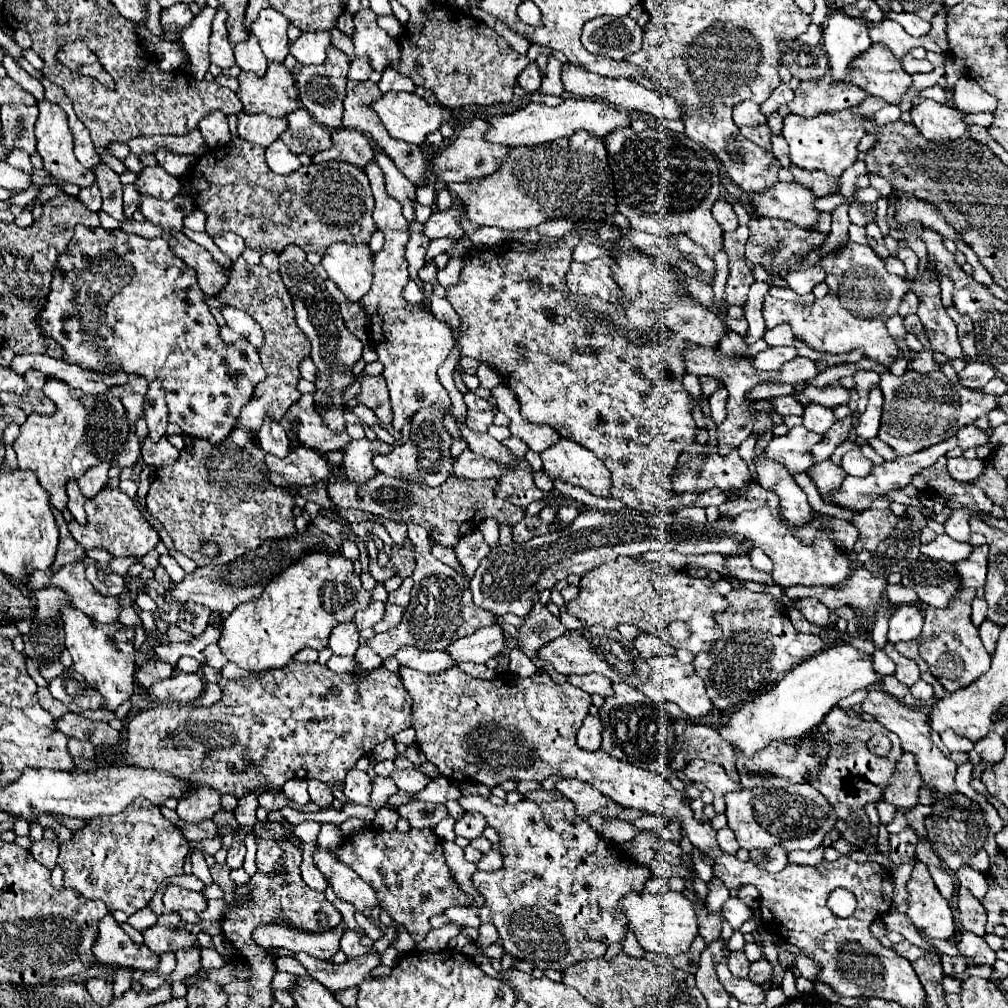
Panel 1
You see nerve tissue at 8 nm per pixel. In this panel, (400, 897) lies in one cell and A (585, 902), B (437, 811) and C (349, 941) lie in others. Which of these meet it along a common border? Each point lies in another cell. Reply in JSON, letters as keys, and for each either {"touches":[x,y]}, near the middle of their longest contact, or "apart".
{"A":{"touches":[456,905]},"B":{"touches":[423,828]},"C":"apart"}

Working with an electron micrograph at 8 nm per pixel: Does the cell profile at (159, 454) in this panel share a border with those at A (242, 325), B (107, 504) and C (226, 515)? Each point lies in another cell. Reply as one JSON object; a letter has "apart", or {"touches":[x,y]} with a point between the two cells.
{"A":"apart","B":"apart","C":{"touches":[172,463]}}

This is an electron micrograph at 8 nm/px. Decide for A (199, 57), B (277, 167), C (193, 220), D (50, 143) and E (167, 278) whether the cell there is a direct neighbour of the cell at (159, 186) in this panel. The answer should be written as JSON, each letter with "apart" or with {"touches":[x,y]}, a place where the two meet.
{"A":"apart","B":"apart","C":"apart","D":"apart","E":"apart"}

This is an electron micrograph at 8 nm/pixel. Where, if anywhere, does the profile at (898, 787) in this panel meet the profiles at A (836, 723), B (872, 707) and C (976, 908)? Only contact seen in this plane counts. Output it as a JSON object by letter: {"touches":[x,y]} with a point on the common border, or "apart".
{"A":{"touches":[891,776]},"B":{"touches":[915,765]},"C":"apart"}

